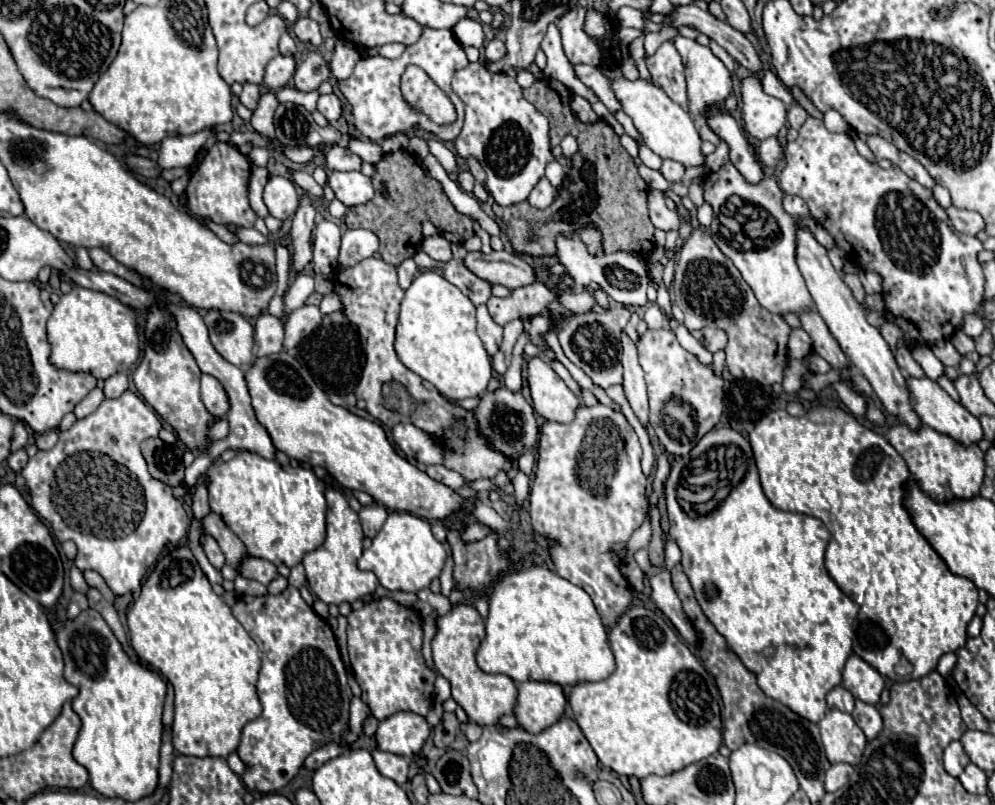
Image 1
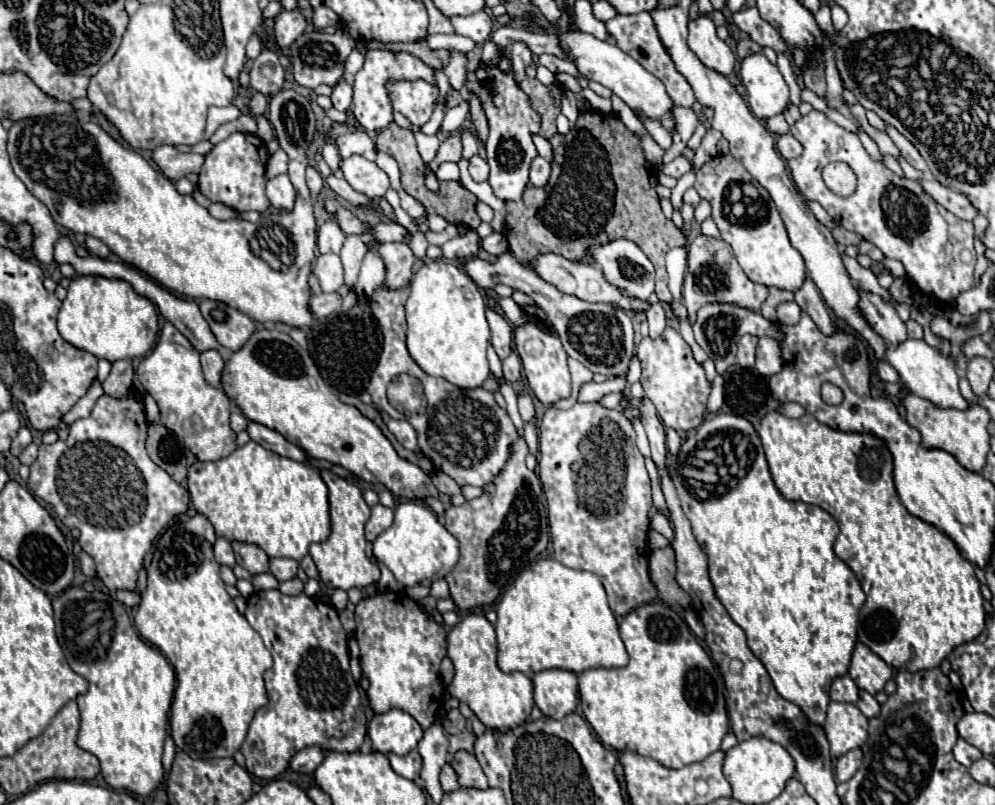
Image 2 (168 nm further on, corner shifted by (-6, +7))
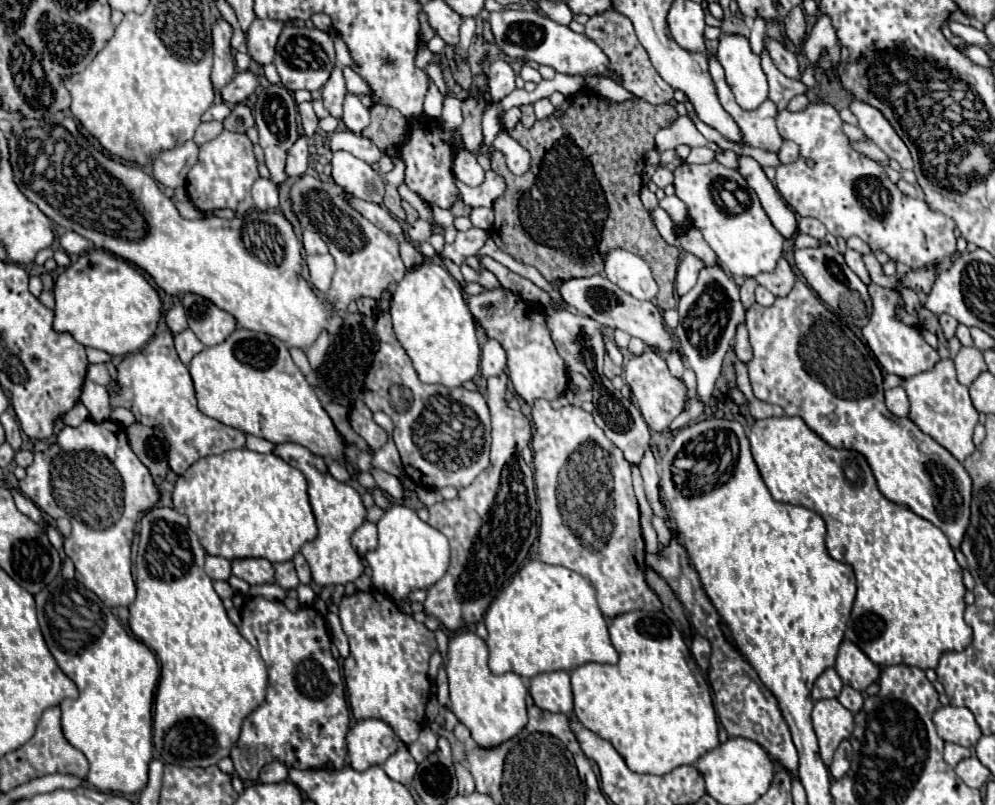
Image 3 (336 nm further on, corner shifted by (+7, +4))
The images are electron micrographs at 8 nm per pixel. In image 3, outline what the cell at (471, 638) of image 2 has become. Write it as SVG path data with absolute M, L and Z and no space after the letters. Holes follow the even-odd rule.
M457 632L451 636L445 672L449 678L451 710L469 728L473 740L481 748L495 748L527 726L527 688L523 678L513 672L493 674L487 666L487 644L477 634Z

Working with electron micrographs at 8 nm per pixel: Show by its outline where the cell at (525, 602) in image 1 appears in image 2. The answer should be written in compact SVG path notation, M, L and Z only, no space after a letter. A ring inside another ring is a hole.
M538 559L534 565L524 569L500 595L496 613L498 667L504 673L520 671L524 675L534 675L544 669L566 669L572 673L582 673L586 669L598 667L624 667L628 663L628 653L618 635L618 623L606 601L606 591L594 573L570 569L554 559Z

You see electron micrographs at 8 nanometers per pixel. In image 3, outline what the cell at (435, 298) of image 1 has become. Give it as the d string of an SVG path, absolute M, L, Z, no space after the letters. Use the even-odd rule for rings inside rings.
M423 262L409 270L391 296L391 318L397 340L413 360L421 382L449 388L473 380L479 372L479 340L463 298L461 284L441 266Z

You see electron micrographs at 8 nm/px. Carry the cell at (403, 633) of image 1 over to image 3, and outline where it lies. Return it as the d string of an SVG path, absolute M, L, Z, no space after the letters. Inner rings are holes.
M377 590L345 594L339 602L339 618L351 648L349 658L345 658L343 662L343 674L349 694L349 706L355 720L365 720L365 718L383 720L395 730L399 742L403 746L409 746L411 742L417 740L425 722L425 704L431 694L427 668L429 668L431 654L437 650L435 634L427 630L425 624L417 624L411 616L403 614L387 596L383 596Z

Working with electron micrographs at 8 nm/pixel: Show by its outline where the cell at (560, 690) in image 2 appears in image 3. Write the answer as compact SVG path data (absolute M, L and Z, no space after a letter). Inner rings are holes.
M567 672L537 674L535 678L531 678L529 690L535 704L541 710L563 712L563 714L573 712L573 692Z

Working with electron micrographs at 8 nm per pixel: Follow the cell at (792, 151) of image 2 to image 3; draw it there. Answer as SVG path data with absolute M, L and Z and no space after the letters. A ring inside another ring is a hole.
M785 140L779 150L779 160L781 162L795 162L797 158L799 158L799 146L791 140Z

